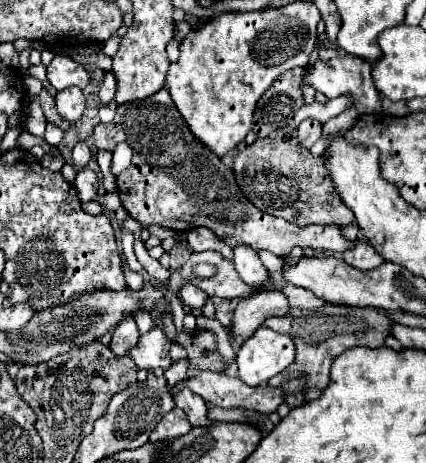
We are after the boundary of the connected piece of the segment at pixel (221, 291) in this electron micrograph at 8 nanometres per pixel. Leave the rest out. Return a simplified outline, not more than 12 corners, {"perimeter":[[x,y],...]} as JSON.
{"perimeter":[[195,252],[161,282],[179,296],[195,284],[209,296],[243,298],[245,286],[233,262],[219,252]]}

